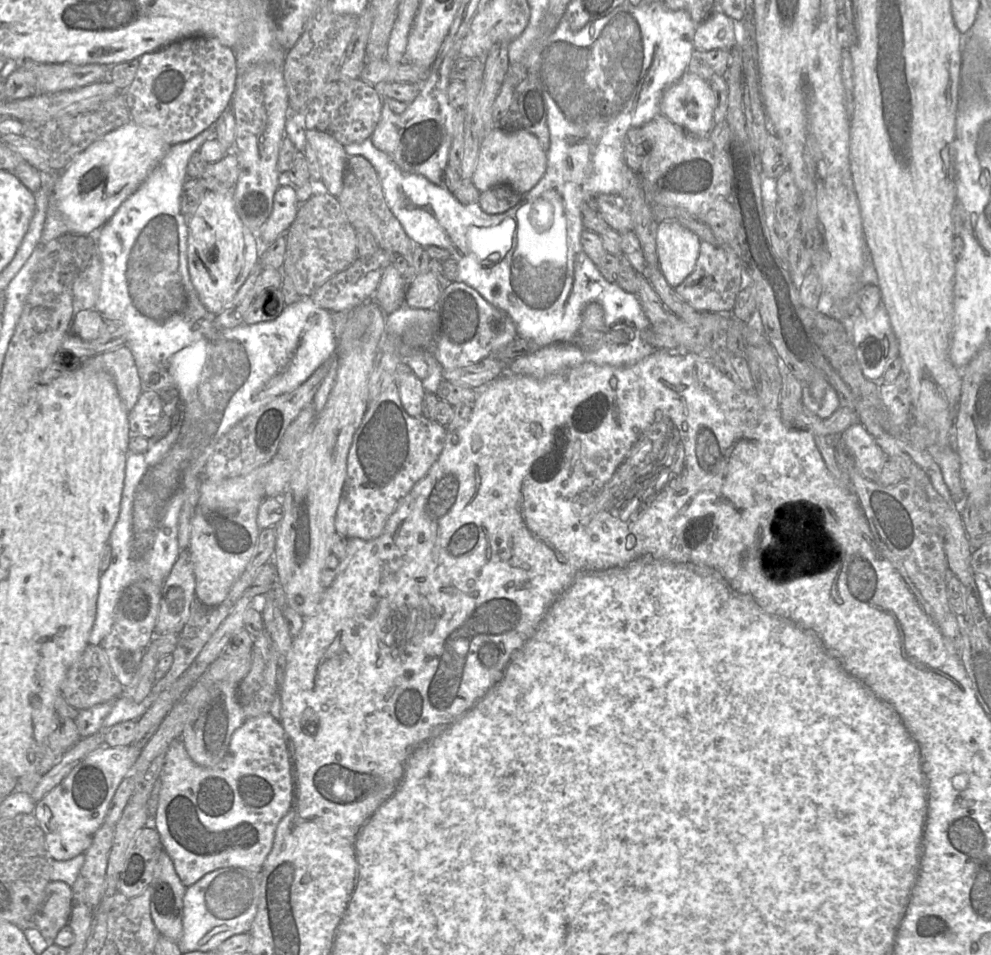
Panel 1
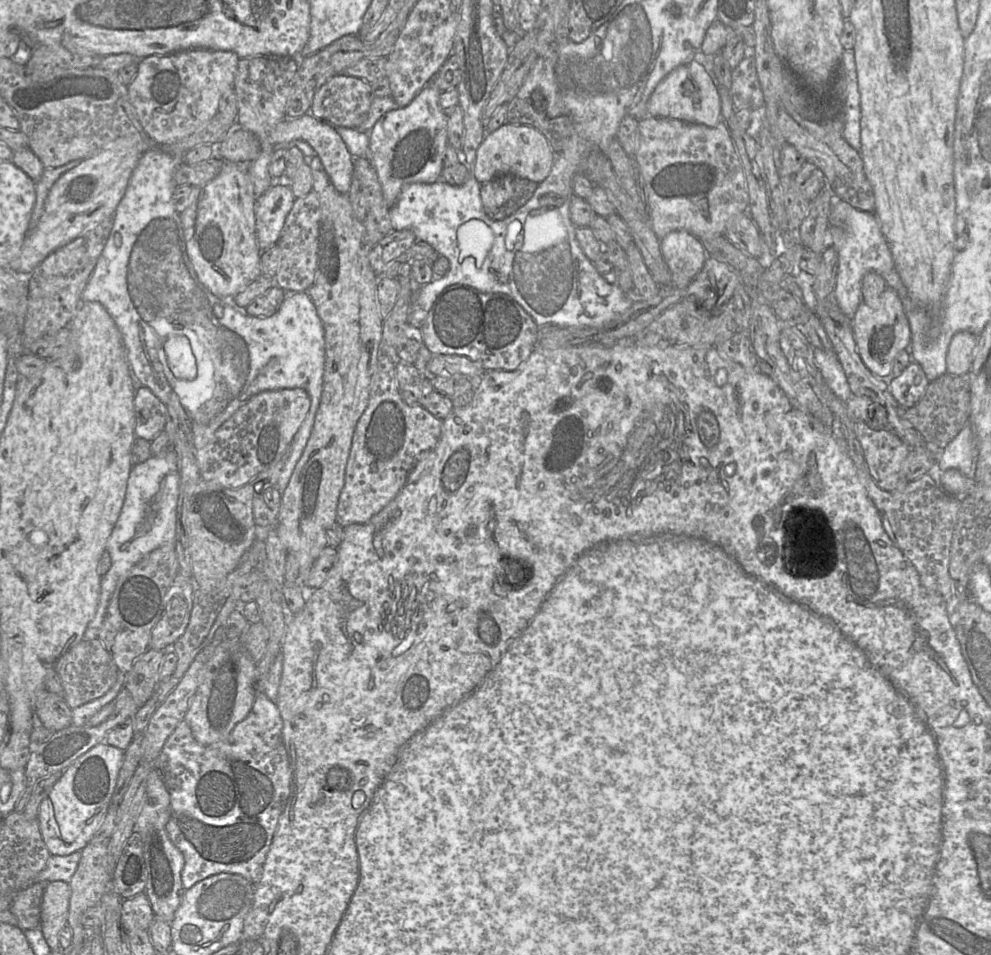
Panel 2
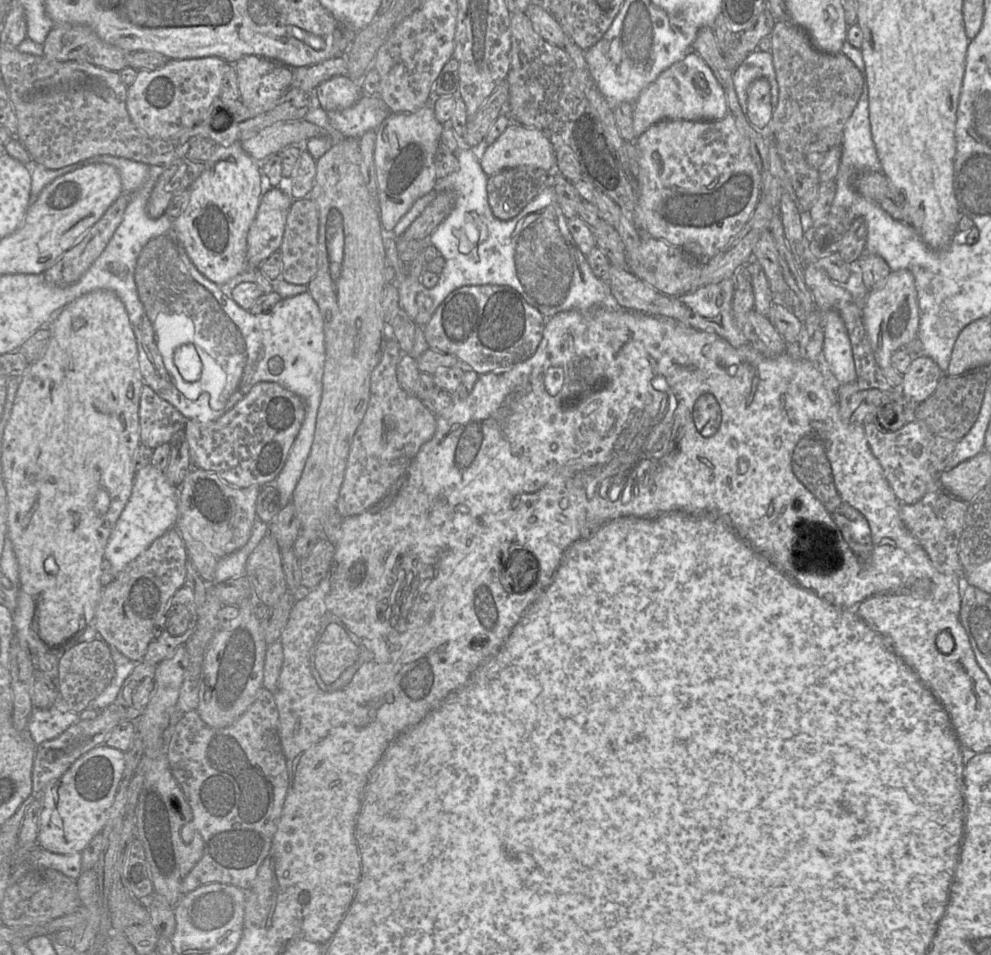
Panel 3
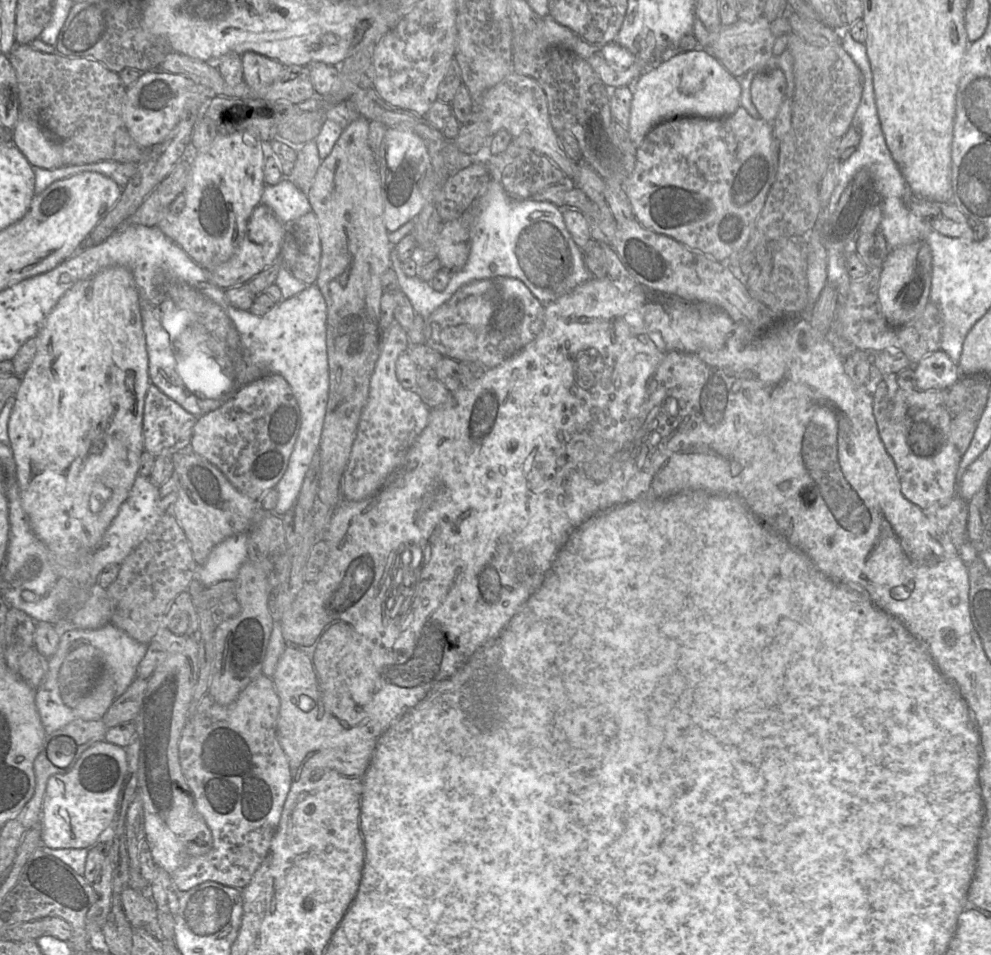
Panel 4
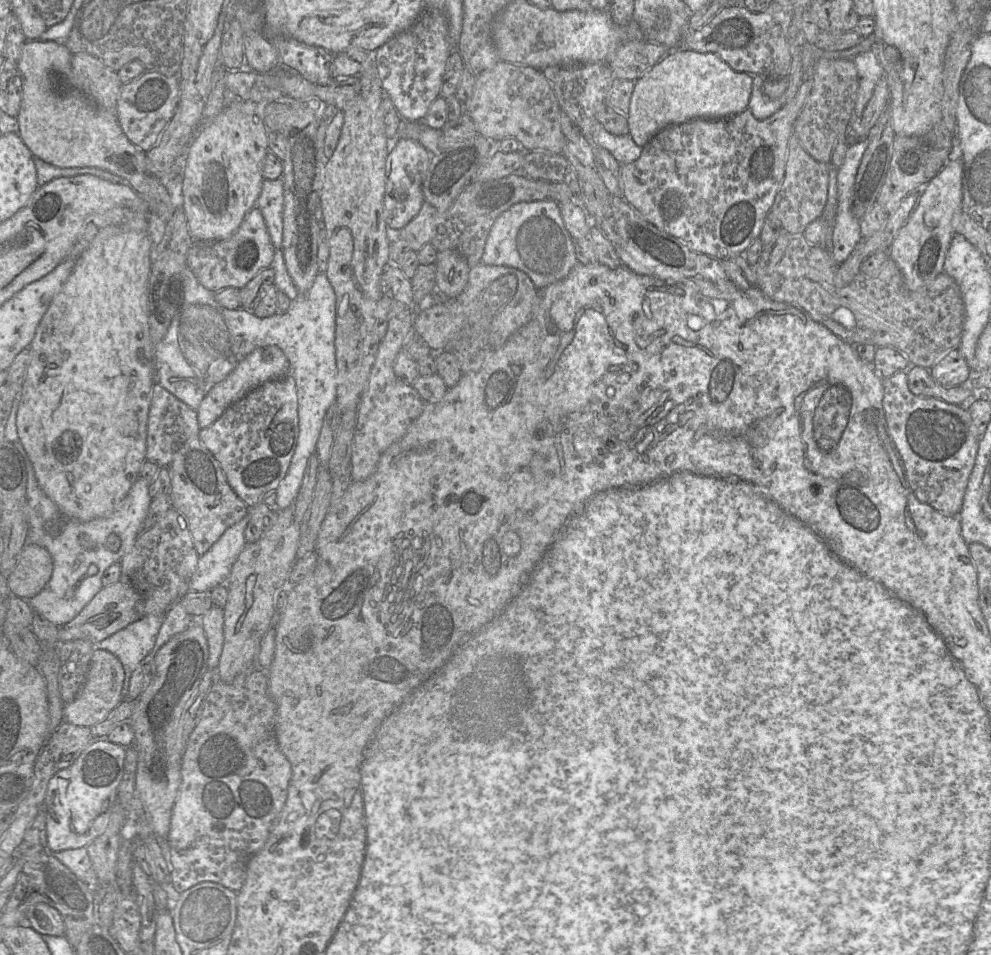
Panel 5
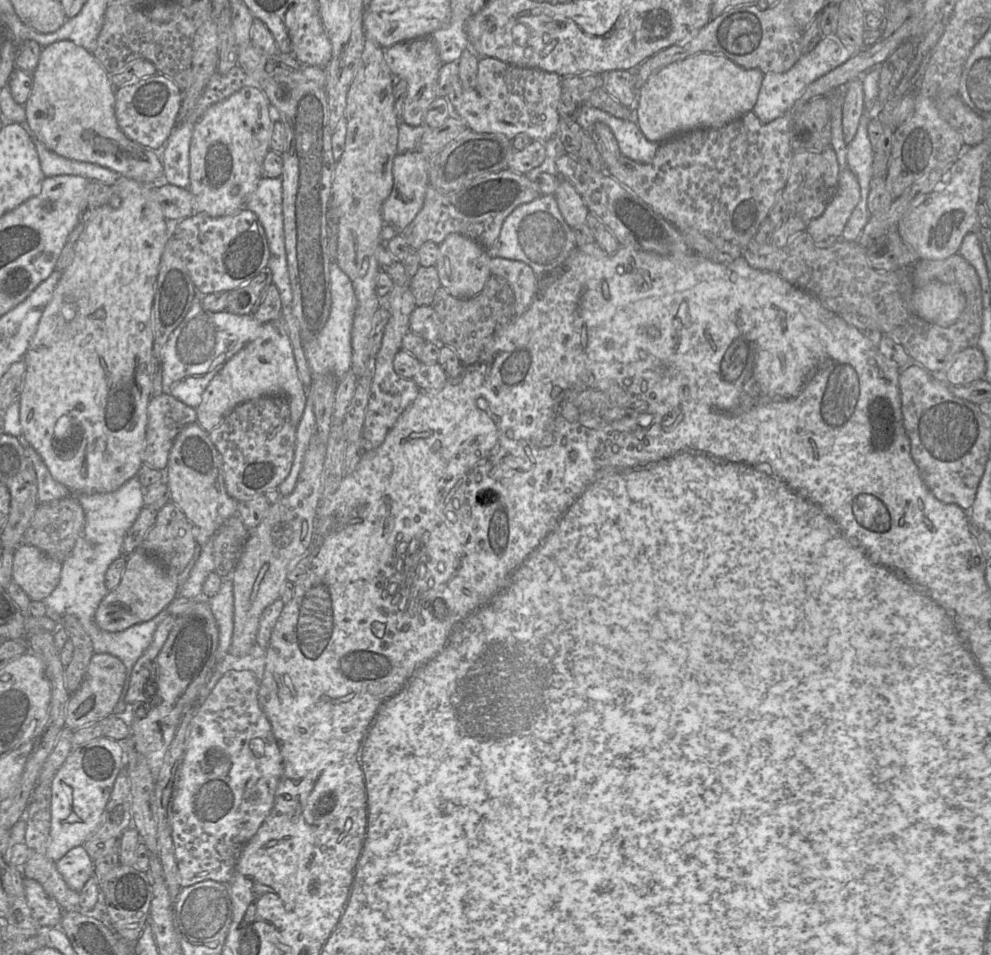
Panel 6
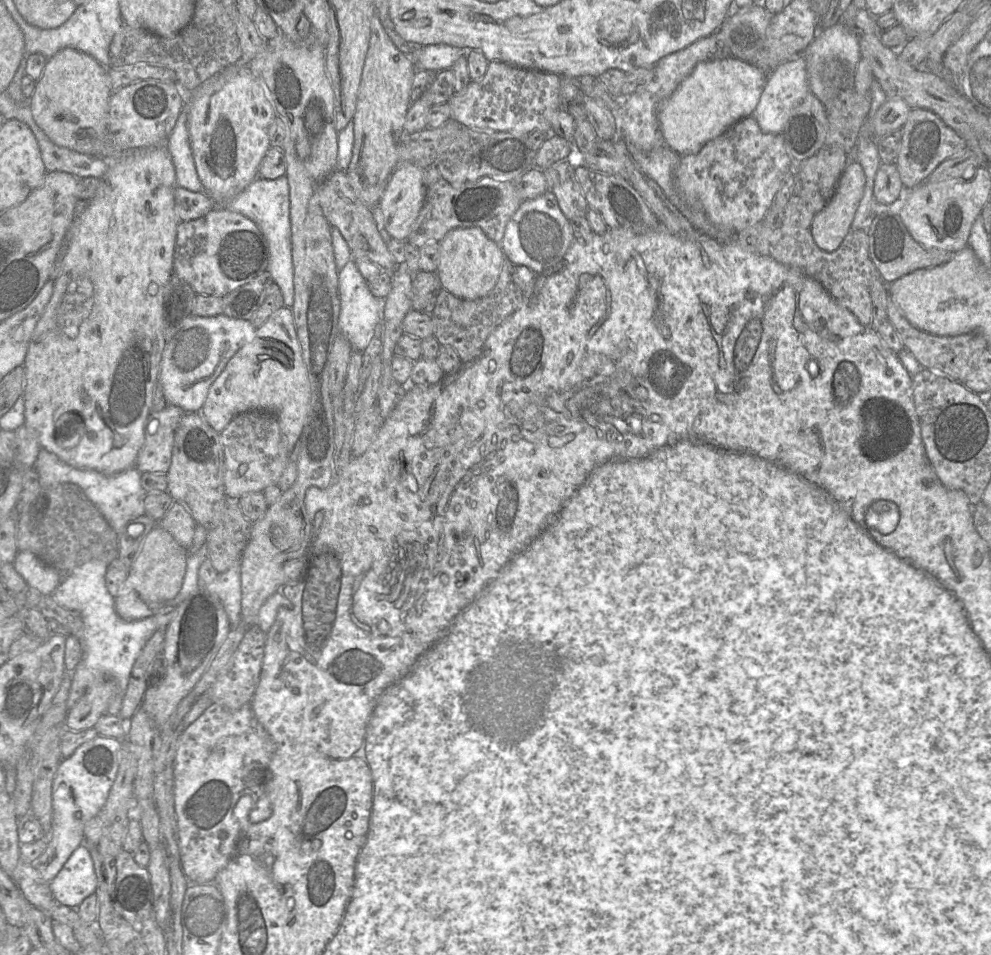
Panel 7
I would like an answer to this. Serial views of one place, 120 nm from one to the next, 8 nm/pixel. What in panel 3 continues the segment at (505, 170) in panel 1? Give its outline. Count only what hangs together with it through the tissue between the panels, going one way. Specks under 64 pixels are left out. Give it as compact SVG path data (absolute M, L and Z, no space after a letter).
M511 123L506 130L490 144L480 159L480 164L486 175L491 176L506 168L531 166L545 171L555 172L556 152L546 134L535 128L529 128L517 123Z

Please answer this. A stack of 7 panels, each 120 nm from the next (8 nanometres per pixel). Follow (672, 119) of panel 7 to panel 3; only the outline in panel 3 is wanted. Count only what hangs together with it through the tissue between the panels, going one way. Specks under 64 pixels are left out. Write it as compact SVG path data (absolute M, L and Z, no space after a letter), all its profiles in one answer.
M697 53L686 54L684 59L663 71L640 93L633 108L635 139L661 120L715 121L728 114L728 103L724 89L710 67Z

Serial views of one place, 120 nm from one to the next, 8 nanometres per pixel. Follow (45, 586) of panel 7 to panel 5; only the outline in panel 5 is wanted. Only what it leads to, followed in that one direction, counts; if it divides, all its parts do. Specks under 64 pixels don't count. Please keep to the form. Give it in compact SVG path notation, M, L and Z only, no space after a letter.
M26 544L19 561L8 577L11 594L22 599L36 596L47 585L53 573L50 553L35 544Z

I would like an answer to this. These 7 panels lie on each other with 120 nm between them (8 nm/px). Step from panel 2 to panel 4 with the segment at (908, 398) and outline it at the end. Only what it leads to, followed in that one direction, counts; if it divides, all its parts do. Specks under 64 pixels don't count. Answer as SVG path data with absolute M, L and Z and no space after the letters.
M942 350L925 356L913 366L915 386L920 391L947 389L961 377L958 365Z

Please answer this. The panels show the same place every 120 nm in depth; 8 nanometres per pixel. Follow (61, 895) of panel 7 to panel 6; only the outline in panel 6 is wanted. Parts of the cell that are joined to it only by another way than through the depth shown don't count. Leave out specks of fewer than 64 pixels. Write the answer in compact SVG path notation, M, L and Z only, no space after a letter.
M82 845L70 849L55 865L68 887L78 893L94 875L94 861Z

